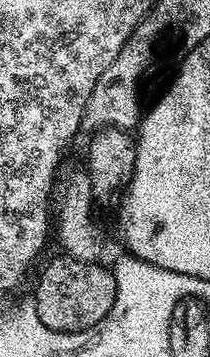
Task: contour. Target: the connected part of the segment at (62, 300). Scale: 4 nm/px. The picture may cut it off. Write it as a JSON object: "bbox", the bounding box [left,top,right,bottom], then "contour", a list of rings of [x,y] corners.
{"bbox":[31,256,117,334],"contour":[[[68,256],[53,258],[37,278],[37,291],[31,295],[39,316],[55,332],[74,334],[90,330],[111,312],[117,299],[117,275],[108,265],[84,262]]]}

